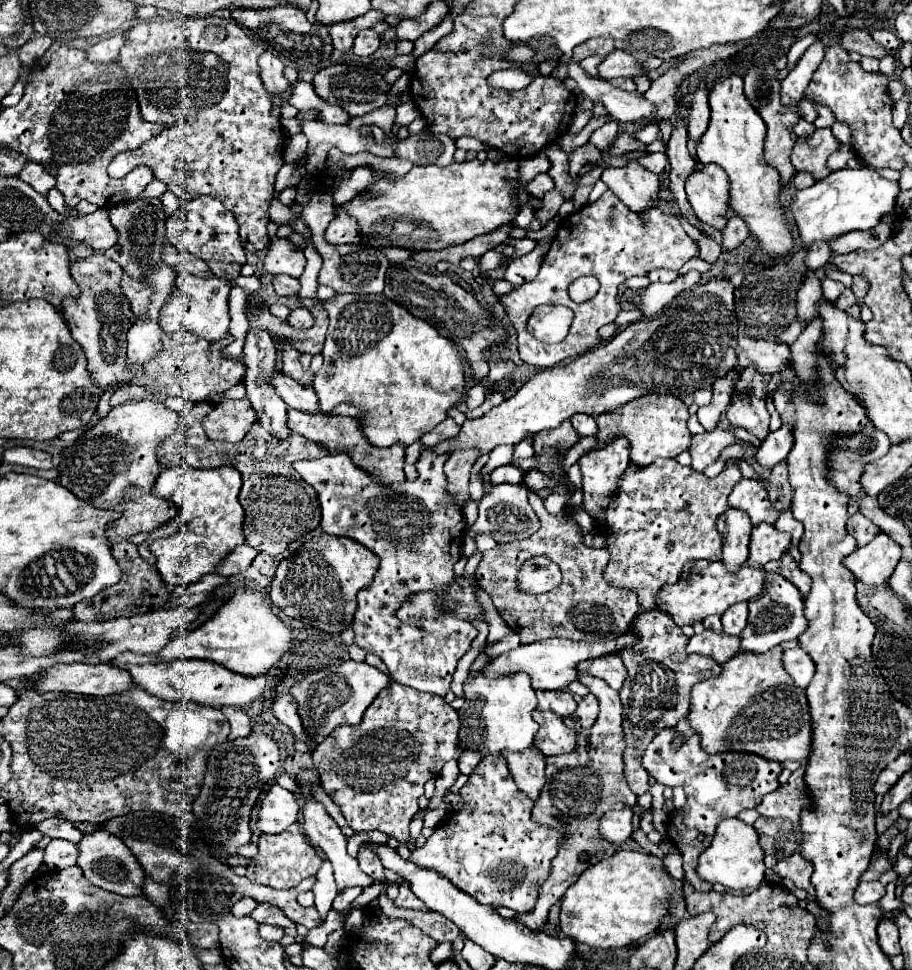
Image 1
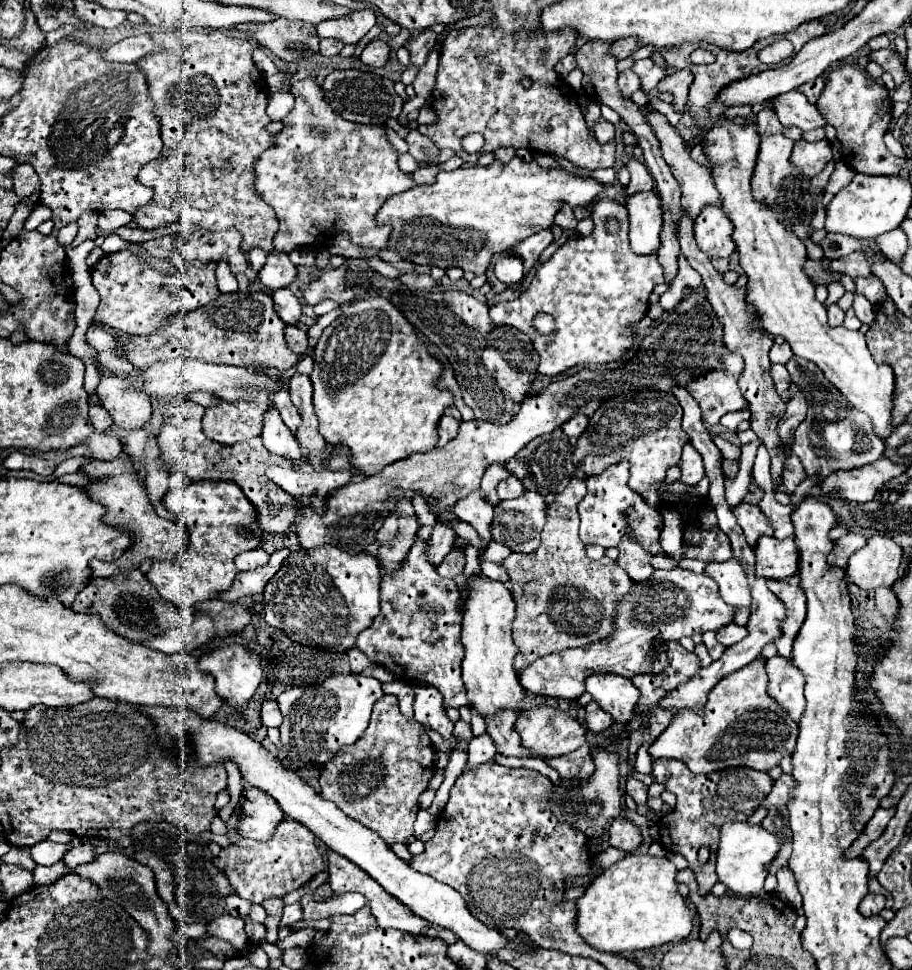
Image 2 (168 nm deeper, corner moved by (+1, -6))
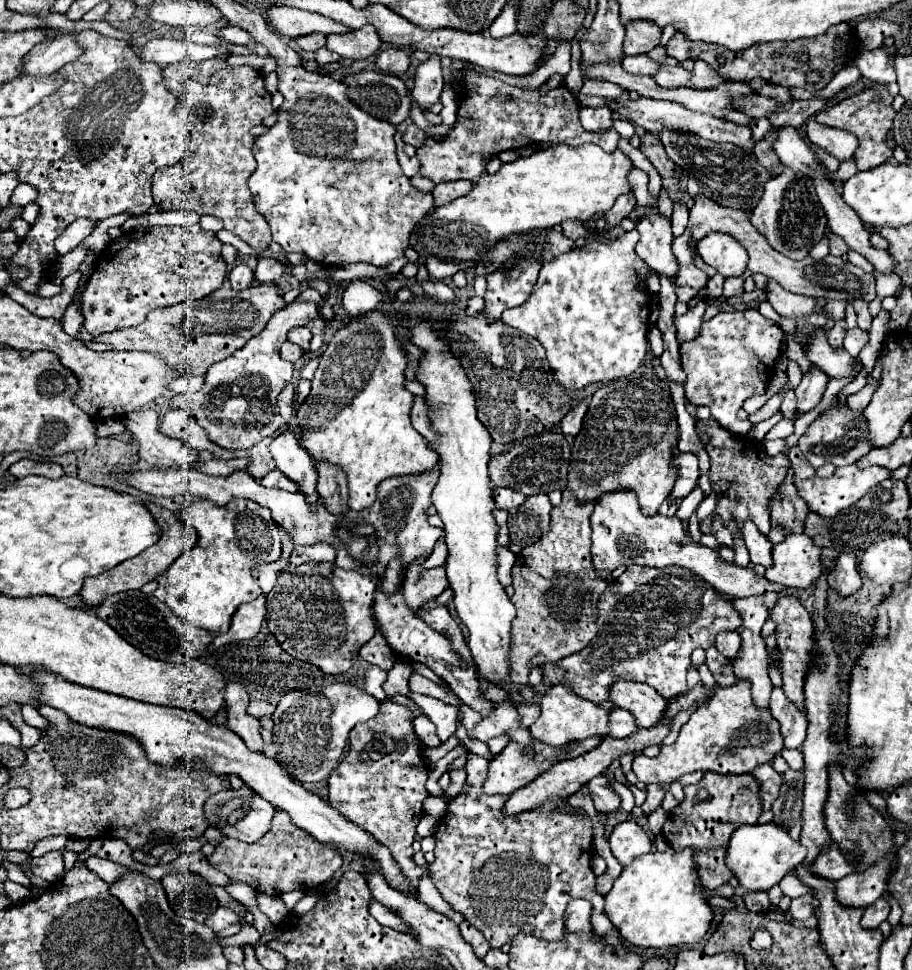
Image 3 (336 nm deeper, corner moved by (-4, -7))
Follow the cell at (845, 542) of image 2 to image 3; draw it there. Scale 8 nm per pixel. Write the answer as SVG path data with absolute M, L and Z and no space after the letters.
M852 550L840 554L840 558L836 560L836 568L828 576L828 586L844 598L856 594L862 588L862 578L856 570L856 556Z

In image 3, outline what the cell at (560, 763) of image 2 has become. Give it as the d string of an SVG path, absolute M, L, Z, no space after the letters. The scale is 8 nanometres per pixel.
M604 776L592 778L586 786L590 788L590 798L594 800L598 812L610 814L620 810L620 796L612 790L612 786L608 786L608 780Z

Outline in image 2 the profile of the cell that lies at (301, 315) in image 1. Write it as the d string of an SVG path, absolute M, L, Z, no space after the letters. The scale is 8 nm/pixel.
M289 325L289 327L285 329L285 339L287 339L287 345L289 345L295 353L303 355L303 353L307 351L307 333L305 333L303 329L299 329L297 325Z

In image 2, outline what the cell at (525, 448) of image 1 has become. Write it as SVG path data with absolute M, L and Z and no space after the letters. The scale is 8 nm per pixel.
M491 465L491 467L485 471L485 475L483 475L483 479L481 479L481 489L483 489L483 493L487 495L487 499L491 499L493 505L499 503L499 497L497 497L497 493L495 493L495 487L497 487L499 481L503 481L503 479L507 479L507 477L509 477L509 471L505 469L505 465Z

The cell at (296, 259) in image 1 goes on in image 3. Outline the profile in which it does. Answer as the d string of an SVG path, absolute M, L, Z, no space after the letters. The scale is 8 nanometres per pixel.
M260 258L258 266L254 268L254 278L258 282L276 282L284 272L284 266L278 260L272 258Z

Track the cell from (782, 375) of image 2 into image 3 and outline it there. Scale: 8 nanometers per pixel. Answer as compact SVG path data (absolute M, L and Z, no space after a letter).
M784 384L782 390L784 390L784 402L780 406L780 412L784 414L784 418L794 418L796 416L796 396L794 396L794 390L790 390L788 384Z

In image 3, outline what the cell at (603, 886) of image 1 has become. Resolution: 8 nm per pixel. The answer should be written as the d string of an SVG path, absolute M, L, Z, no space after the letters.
M694 850L648 852L632 860L616 878L612 890L606 894L606 916L616 926L620 936L642 948L672 948L700 942L714 920L708 900L696 884Z

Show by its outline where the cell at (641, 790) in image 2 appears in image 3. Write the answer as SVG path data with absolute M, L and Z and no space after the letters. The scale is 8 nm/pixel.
M650 784L646 794L648 794L648 798L646 798L646 802L642 804L644 816L648 816L648 814L652 814L656 808L660 808L660 806L662 806L662 800L664 800L664 790L662 790L660 786L656 786L656 784Z

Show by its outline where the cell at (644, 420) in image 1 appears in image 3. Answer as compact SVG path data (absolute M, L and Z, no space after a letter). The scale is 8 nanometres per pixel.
M622 378L602 384L592 394L588 412L582 422L582 430L574 438L566 490L570 490L580 504L596 502L606 492L632 490L636 492L644 516L654 516L658 512L658 506L668 498L676 480L676 472L672 472L670 466L670 460L674 456L672 440L676 440L676 432L678 432L676 410L672 396L664 384L648 378Z

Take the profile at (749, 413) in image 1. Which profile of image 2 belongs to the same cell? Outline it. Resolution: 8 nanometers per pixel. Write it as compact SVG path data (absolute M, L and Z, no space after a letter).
M747 407L747 409L741 409L741 411L727 413L727 415L721 419L721 425L723 425L725 429L729 429L731 433L735 433L737 427L739 427L739 423L743 423L743 421L749 421L749 423L751 423L751 411L749 411L749 407Z

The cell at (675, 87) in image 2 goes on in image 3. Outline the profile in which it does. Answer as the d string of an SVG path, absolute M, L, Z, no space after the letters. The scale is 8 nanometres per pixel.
M704 60L694 62L694 70L692 70L694 88L716 88L720 84L724 84L724 78L712 66L708 66Z

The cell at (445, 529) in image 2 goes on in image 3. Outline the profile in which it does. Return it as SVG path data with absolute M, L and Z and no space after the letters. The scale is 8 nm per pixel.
M418 560L408 568L404 578L404 586L402 586L404 604L412 610L412 614L418 614L420 606L440 596L446 588L448 588L448 580L444 566L422 570L422 560Z

